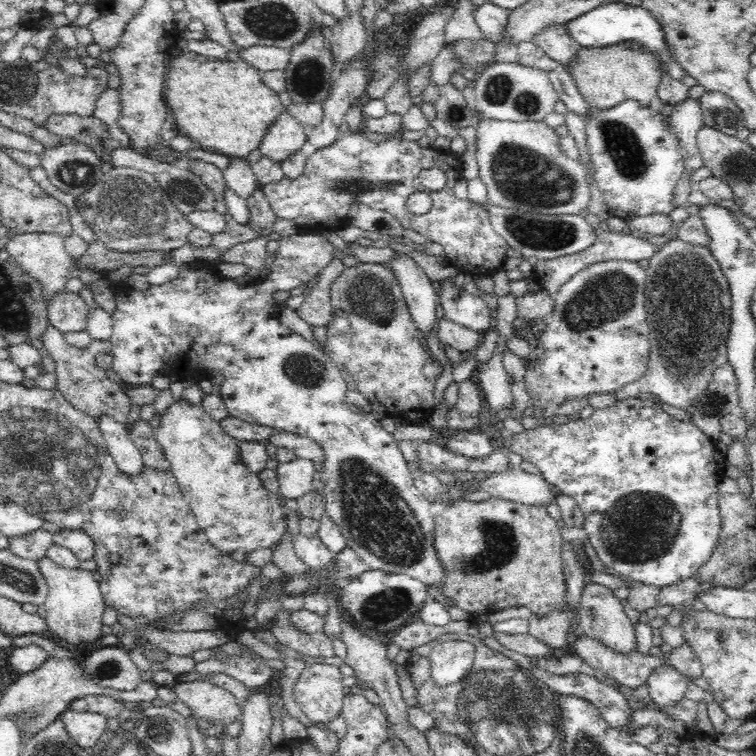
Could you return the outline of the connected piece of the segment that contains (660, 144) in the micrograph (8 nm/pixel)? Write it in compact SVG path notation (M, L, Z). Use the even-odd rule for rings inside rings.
M628 99L618 106L607 109L590 107L585 121L587 149L594 171L596 171L593 179L598 184L598 190L602 193L610 214L623 218L626 224L631 218L640 215L664 214L669 216L670 211L675 209L672 204L674 187L685 170L681 143L677 134L668 127L670 116L664 115L658 104L641 106L636 100Z

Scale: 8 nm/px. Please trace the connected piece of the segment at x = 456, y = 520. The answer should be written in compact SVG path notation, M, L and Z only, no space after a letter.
M493 497L486 500L486 502L470 502L463 499L455 502L453 505L448 506L441 514L435 516L434 547L446 573L445 580L439 588L442 590L444 596L455 602L458 608L469 613L488 615L497 610L504 610L504 608L508 607L512 608L512 606L526 606L536 616L544 616L550 614L550 612L554 612L554 610L564 610L568 606L568 601L566 601L566 578L561 558L564 543L561 528L557 526L556 522L554 518L549 516L547 508L542 506L530 506Z

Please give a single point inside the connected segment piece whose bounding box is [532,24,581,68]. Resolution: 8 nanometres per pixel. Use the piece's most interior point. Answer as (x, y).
(554, 41)

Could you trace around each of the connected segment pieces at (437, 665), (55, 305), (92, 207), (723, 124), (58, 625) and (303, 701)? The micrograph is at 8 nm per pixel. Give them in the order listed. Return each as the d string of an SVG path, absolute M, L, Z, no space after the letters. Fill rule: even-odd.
M463 637L434 646L429 656L432 681L440 686L458 682L470 670L474 655L475 647Z
M63 289L47 304L47 319L62 333L80 332L86 328L89 307L78 294Z
M112 167L94 186L79 194L75 202L82 204L80 214L95 232L95 238L116 252L176 250L188 242L193 229L154 176L142 170Z
M706 91L699 100L706 127L716 128L726 135L734 136L745 126L744 115L732 98L720 92Z
M46 556L37 562L37 566L49 588L44 606L47 610L45 620L50 631L74 646L84 642L95 643L100 640L103 637L102 614L104 614L107 604L93 572L80 568L64 569L50 561L50 558Z
M315 663L307 665L293 685L293 694L311 722L330 722L343 708L344 676L340 667Z

